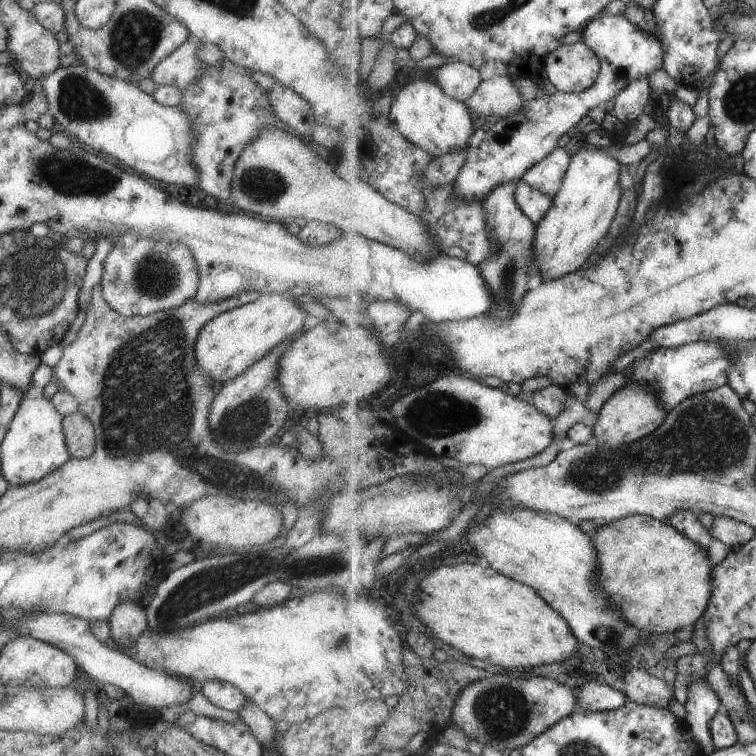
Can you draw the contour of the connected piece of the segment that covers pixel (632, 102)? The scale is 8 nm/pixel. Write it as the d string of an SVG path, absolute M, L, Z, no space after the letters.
M641 77L630 82L625 89L613 99L612 113L621 122L637 120L647 108L649 98L652 98L652 86L647 77Z

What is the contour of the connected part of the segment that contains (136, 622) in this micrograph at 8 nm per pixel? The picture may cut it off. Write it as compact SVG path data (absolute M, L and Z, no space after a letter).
M123 601L110 610L108 618L111 642L126 649L147 628L143 603Z

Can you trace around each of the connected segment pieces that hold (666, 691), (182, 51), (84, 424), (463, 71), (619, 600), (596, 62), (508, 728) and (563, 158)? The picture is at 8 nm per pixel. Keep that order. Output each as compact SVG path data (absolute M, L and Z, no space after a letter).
M629 669L615 684L616 688L622 690L629 699L639 704L667 708L669 702L675 699L674 688L663 679L651 675L647 669Z
M193 37L185 39L153 68L150 79L156 85L169 85L180 89L194 85L206 67L196 55L197 44Z
M78 410L62 417L62 431L71 459L84 459L95 450L95 434L89 419Z
M450 61L436 69L436 81L447 96L466 101L484 81L482 72L466 62Z
M629 515L617 521L610 521L610 523L600 523L599 528L593 531L592 534L594 535L594 542L597 544L598 558L601 559L598 568L602 573L602 577L600 578L602 589L606 591L607 595L611 596L612 599L610 602L614 603L615 607L622 608L622 613L626 616L628 623L633 623L645 635L658 635L669 631L681 631L685 627L697 625L697 622L699 622L706 613L707 607L710 605L710 598L713 594L714 566L711 565L709 554L704 546L691 540L686 534L677 530L671 523L663 522L645 515Z
M581 38L573 44L561 45L546 58L549 81L564 93L580 93L590 89L602 69L598 54Z
M498 672L470 684L457 695L452 722L469 740L475 740L482 746L494 746L507 753L534 741L540 734L573 714L577 710L576 706L576 692L552 678L520 678Z
M557 147L545 160L528 170L522 179L554 198L562 189L571 161L572 156L569 156L563 147Z

